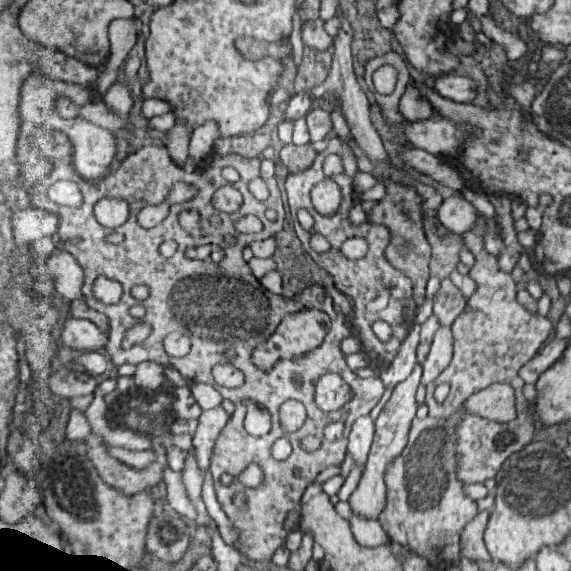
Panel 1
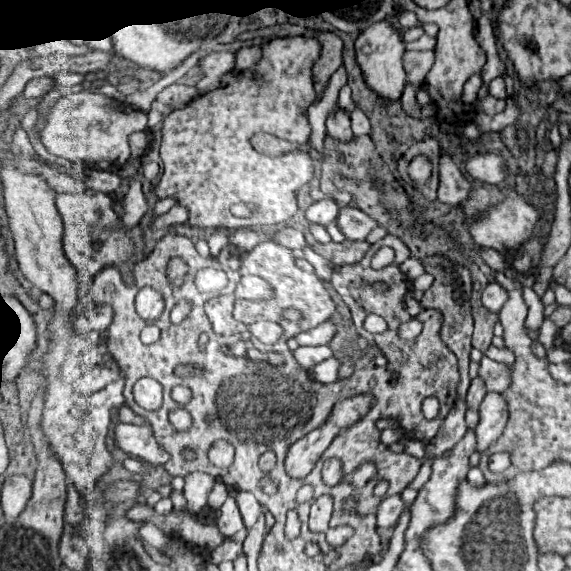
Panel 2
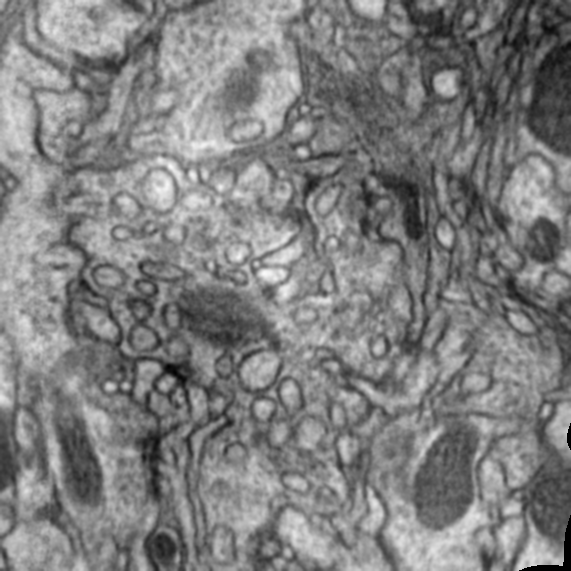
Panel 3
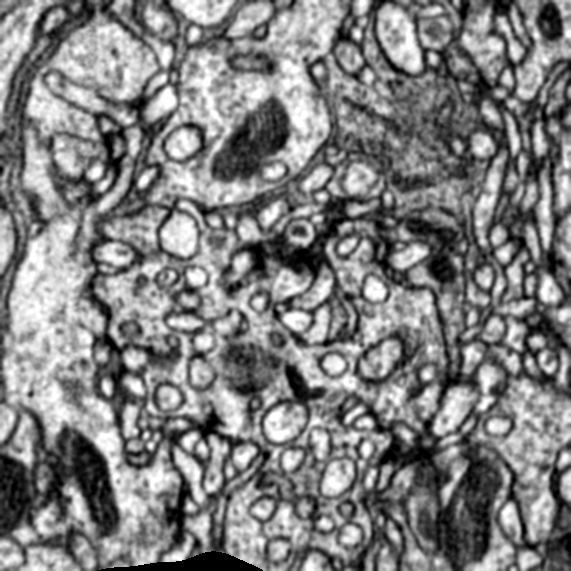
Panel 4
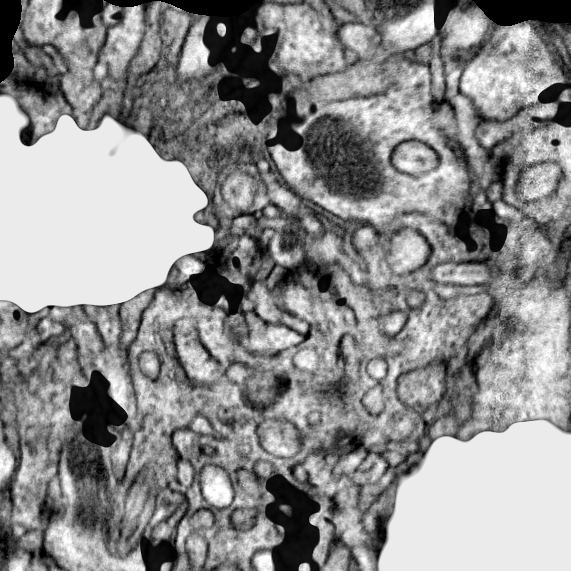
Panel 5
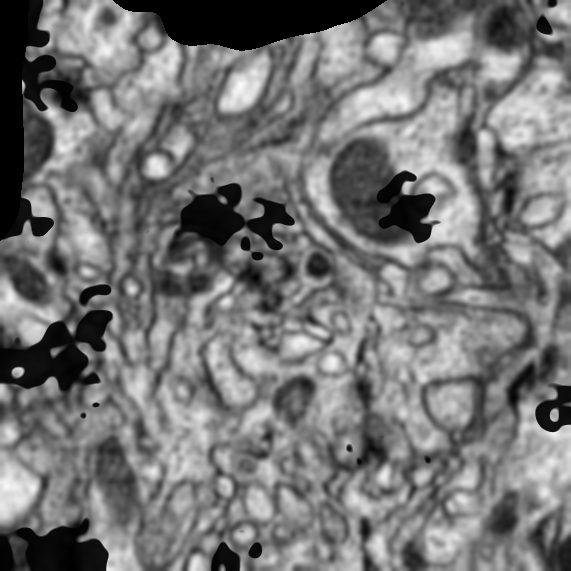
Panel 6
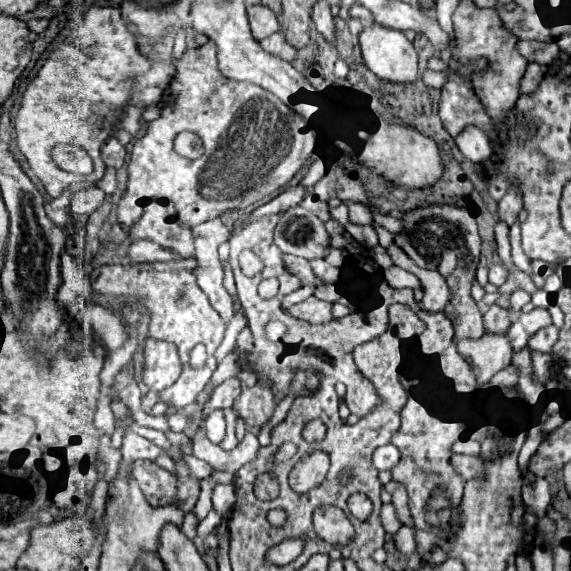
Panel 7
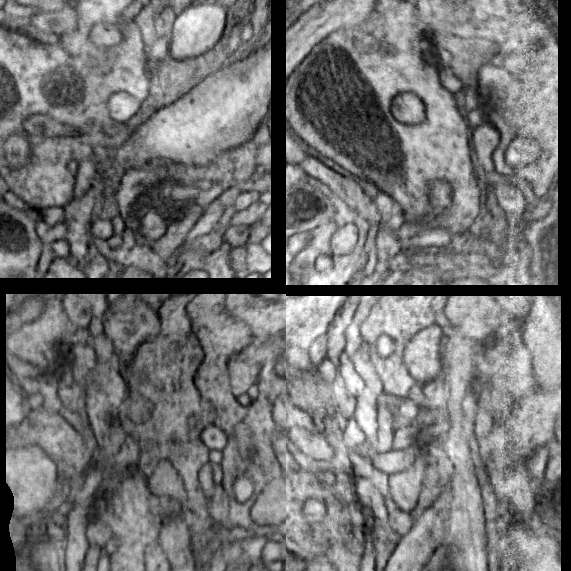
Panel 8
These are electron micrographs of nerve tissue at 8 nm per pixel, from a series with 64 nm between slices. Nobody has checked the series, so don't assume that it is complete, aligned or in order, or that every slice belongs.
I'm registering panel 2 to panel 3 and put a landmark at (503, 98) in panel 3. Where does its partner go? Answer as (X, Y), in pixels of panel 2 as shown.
(548, 183)

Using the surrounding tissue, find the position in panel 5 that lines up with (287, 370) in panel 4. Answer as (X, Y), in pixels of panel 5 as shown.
(287, 388)

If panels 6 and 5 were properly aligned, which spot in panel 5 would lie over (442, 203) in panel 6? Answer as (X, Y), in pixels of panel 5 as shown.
(425, 166)

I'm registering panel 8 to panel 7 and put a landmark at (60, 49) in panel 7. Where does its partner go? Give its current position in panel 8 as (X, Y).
(543, 28)

